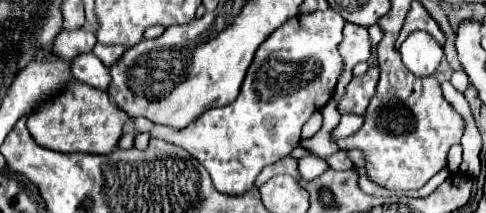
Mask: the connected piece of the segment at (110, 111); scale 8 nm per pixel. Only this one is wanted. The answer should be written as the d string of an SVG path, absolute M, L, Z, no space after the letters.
M71 81L71 89L55 101L55 105L47 105L47 109L39 109L35 117L27 119L27 129L31 137L45 149L59 153L93 153L107 155L111 153L121 135L123 125L129 121L129 115L111 103L105 91L89 87L79 81Z

